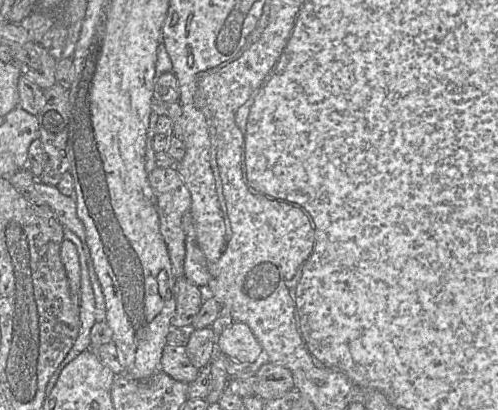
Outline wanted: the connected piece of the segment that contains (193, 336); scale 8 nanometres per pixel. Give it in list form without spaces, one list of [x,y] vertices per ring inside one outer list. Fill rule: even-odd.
[[[211,327],[190,332],[186,353],[190,362],[199,370],[206,370],[216,357],[217,337]]]

